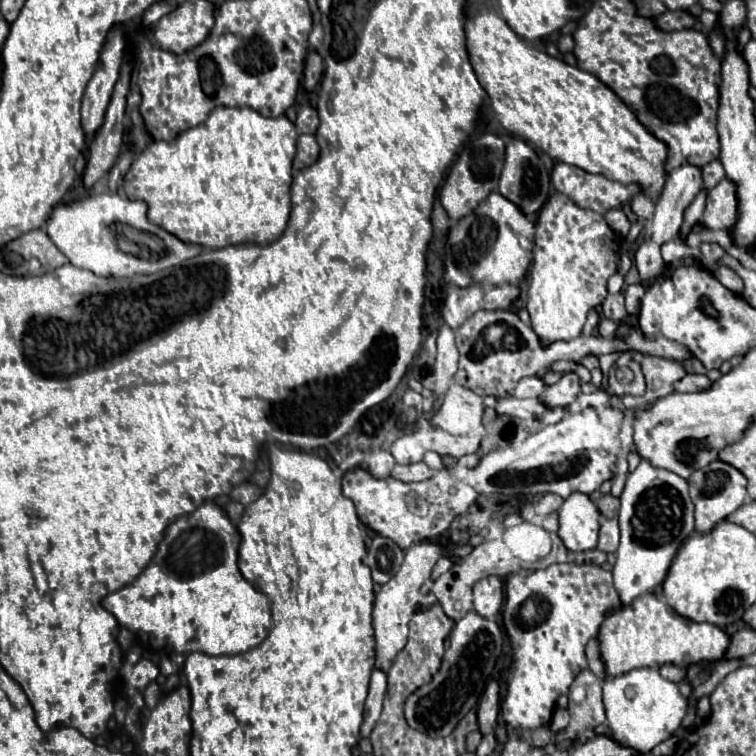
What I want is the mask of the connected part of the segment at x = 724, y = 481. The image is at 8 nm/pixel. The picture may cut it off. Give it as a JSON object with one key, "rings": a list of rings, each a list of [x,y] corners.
{"rings":[[[719,460],[711,462],[701,470],[695,470],[687,482],[691,492],[691,502],[695,504],[695,530],[701,536],[711,532],[719,522],[729,518],[737,508],[741,508],[747,502],[747,480],[743,478],[741,472]]]}

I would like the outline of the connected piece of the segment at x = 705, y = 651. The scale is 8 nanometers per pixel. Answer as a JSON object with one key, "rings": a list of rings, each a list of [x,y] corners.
{"rings":[[[651,592],[639,596],[633,604],[619,608],[605,618],[597,638],[601,644],[601,658],[611,676],[619,676],[633,668],[661,666],[667,662],[677,666],[691,666],[701,660],[717,662],[723,658],[729,646],[729,636],[721,628],[679,616],[665,602],[665,598]]]}

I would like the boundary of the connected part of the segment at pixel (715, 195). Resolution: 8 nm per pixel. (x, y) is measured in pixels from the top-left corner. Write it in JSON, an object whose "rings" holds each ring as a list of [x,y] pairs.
{"rings":[[[723,178],[711,192],[707,192],[707,204],[701,218],[703,228],[729,230],[737,218],[737,196],[735,184]]]}

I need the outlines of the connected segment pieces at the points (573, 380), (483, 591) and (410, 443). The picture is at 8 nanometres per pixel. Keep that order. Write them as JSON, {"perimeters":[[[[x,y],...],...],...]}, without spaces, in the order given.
{"perimeters":[[[[571,372],[545,390],[543,404],[547,408],[563,408],[563,406],[575,402],[577,394],[579,394],[579,378],[577,378],[577,374]]],[[[477,582],[473,586],[473,612],[477,612],[479,616],[487,618],[487,620],[493,620],[495,614],[499,612],[501,608],[501,602],[503,602],[503,596],[501,596],[501,586],[499,588],[491,588],[483,582]]],[[[403,436],[403,438],[397,438],[391,444],[391,454],[399,464],[413,464],[413,462],[421,462],[423,460],[425,450],[421,448],[421,444],[417,440]]]]}

